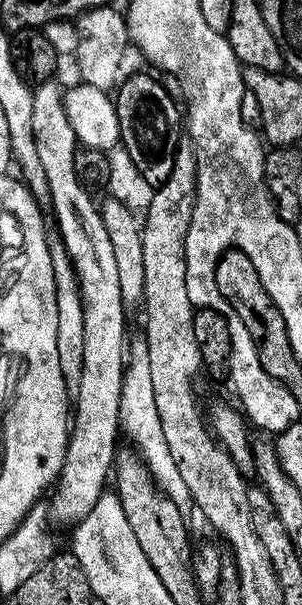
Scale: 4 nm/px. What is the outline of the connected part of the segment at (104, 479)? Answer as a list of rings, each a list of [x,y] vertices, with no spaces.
[[[49,80],[35,87],[32,99],[34,100],[34,144],[38,144],[38,157],[42,160],[42,169],[46,172],[46,182],[50,184],[50,209],[56,217],[58,237],[63,242],[70,260],[72,269],[76,271],[76,280],[80,285],[82,298],[82,312],[84,313],[84,351],[82,352],[82,380],[74,388],[74,415],[68,436],[68,447],[64,463],[60,469],[60,476],[54,483],[51,491],[50,518],[53,523],[61,522],[62,525],[71,527],[83,520],[86,512],[94,508],[101,495],[106,492],[110,475],[114,470],[114,463],[118,453],[116,436],[121,435],[120,429],[120,397],[124,383],[126,369],[126,338],[124,342],[124,313],[126,307],[120,289],[118,288],[118,267],[114,261],[114,247],[110,244],[110,235],[102,224],[99,205],[94,201],[89,191],[78,180],[74,172],[74,152],[78,149],[76,133],[70,128],[70,120],[66,120],[64,107],[64,90],[56,83]]]

